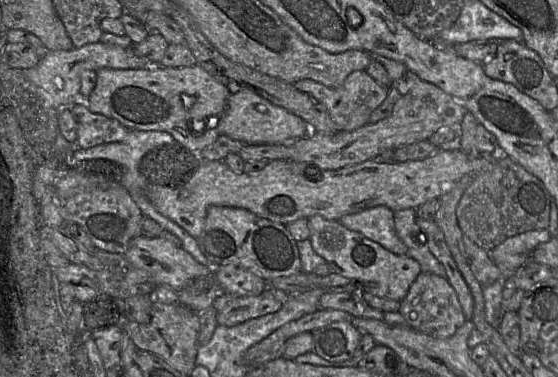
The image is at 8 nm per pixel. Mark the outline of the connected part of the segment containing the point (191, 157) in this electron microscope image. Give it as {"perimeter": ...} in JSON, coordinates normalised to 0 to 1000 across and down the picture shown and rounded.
{"perimeter":[[[233,345],[231,355],[215,377],[197,377],[179,382],[159,395],[143,395],[138,387],[133,390],[133,401],[127,408],[127,438],[138,438],[143,430],[159,430],[165,424],[183,422],[206,432],[215,446],[213,483],[229,504],[237,528],[253,557],[258,576],[278,584],[292,610],[301,613],[324,637],[324,655],[335,666],[346,684],[362,703],[375,706],[380,714],[378,698],[369,687],[360,668],[353,631],[335,618],[324,599],[312,586],[290,570],[269,536],[263,523],[263,501],[267,491],[292,491],[305,496],[319,496],[330,488],[342,464],[351,454],[358,438],[362,419],[358,406],[346,403],[332,393],[315,377],[312,363],[296,347],[256,347],[256,345]]]}

